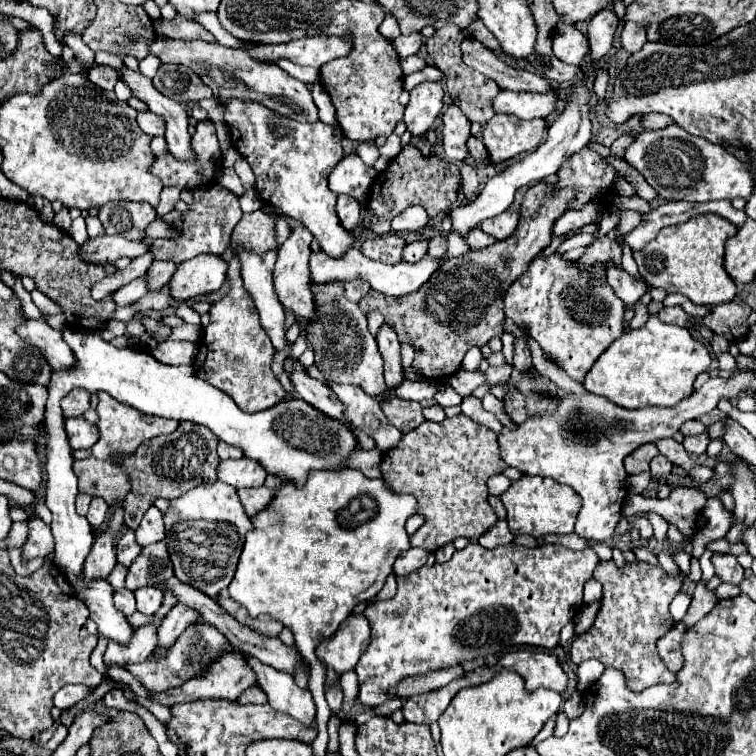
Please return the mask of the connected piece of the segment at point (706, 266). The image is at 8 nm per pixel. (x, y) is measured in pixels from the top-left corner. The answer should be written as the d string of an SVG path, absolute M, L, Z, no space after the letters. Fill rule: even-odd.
M701 213L685 223L665 227L647 249L635 251L641 277L651 287L663 287L667 293L681 293L695 305L727 303L737 295L737 285L725 271L725 241L737 233L737 227L715 213Z

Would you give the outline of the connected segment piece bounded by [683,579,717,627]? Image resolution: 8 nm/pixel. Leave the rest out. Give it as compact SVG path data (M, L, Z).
M701 579L701 581L697 583L695 593L693 593L693 601L691 601L691 605L689 605L689 609L687 609L685 617L683 617L683 623L685 623L687 627L695 625L701 617L705 617L705 615L715 607L715 603L717 603L717 597L713 595L713 591L709 591L709 589L705 587L705 583L703 583L703 579Z

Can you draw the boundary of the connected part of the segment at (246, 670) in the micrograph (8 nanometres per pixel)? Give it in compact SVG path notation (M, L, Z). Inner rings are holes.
M231 651L231 653L225 653L225 657L221 657L213 665L209 665L209 669L203 669L201 675L187 679L183 685L177 685L177 687L161 691L161 693L149 691L149 699L157 701L161 705L167 705L167 707L173 707L177 703L195 701L195 699L229 699L229 701L235 701L247 687L255 685L255 681L257 681L255 671L249 667L245 655L241 651L235 651L235 653Z

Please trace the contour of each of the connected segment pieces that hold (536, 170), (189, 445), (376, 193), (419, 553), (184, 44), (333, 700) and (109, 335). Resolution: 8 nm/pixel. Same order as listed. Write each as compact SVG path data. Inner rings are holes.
M575 87L571 93L567 93L565 97L567 105L563 109L563 113L559 115L559 119L549 127L549 135L547 139L537 147L537 151L525 155L521 161L509 165L507 169L499 171L495 177L491 177L487 181L487 185L483 187L481 195L469 203L469 205L457 205L453 207L451 211L451 219L453 219L453 229L461 235L465 235L469 229L477 227L483 219L489 219L489 217L495 217L497 213L503 213L509 209L509 205L513 203L513 195L519 187L525 187L525 185L533 185L533 183L539 183L541 179L545 179L547 175L551 173L557 173L561 169L561 165L573 155L577 153L579 149L583 149L589 139L591 139L591 121L589 121L589 107L587 107L587 101L589 101L589 91L585 87Z
M181 421L179 429L171 435L159 435L143 445L135 453L121 453L113 455L111 461L119 465L131 479L131 491L125 497L125 523L127 527L137 529L145 511L153 505L155 499L177 499L181 493L189 489L217 481L215 467L219 463L217 457L217 437L205 429L203 425L193 425L189 421Z
M407 145L391 161L391 165L383 173L379 173L377 181L373 183L369 193L369 205L365 209L363 227L369 225L371 215L391 221L397 213L401 213L411 205L421 205L427 209L429 217L437 217L455 203L457 191L459 191L459 167L455 163L441 159L439 155L425 157L415 145Z
M413 547L405 553L401 553L395 561L395 575L409 575L417 569L421 569L427 563L427 551L421 547Z
M159 39L151 45L151 53L161 59L161 63L181 63L191 71L199 73L203 83L213 89L213 97L221 103L231 99L257 101L281 115L287 115L295 121L317 121L317 107L313 103L311 91L305 83L287 75L275 63L255 61L249 53L239 49L229 49L219 43L205 41L177 41L177 39Z
M331 689L331 691L327 691L327 693L325 693L325 699L327 699L327 703L329 703L329 707L331 707L333 713L339 713L339 711L341 711L341 701L343 701L341 689Z
M109 320L100 328L102 339L107 342L110 342L116 337L125 335L126 332L126 323L116 320Z

